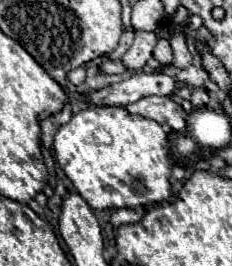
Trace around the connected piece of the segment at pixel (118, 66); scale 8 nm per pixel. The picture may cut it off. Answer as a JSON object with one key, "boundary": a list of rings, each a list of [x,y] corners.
{"boundary":[[[106,60],[104,64],[100,64],[100,70],[106,74],[124,74],[128,72],[128,68],[124,66],[122,60]]]}

